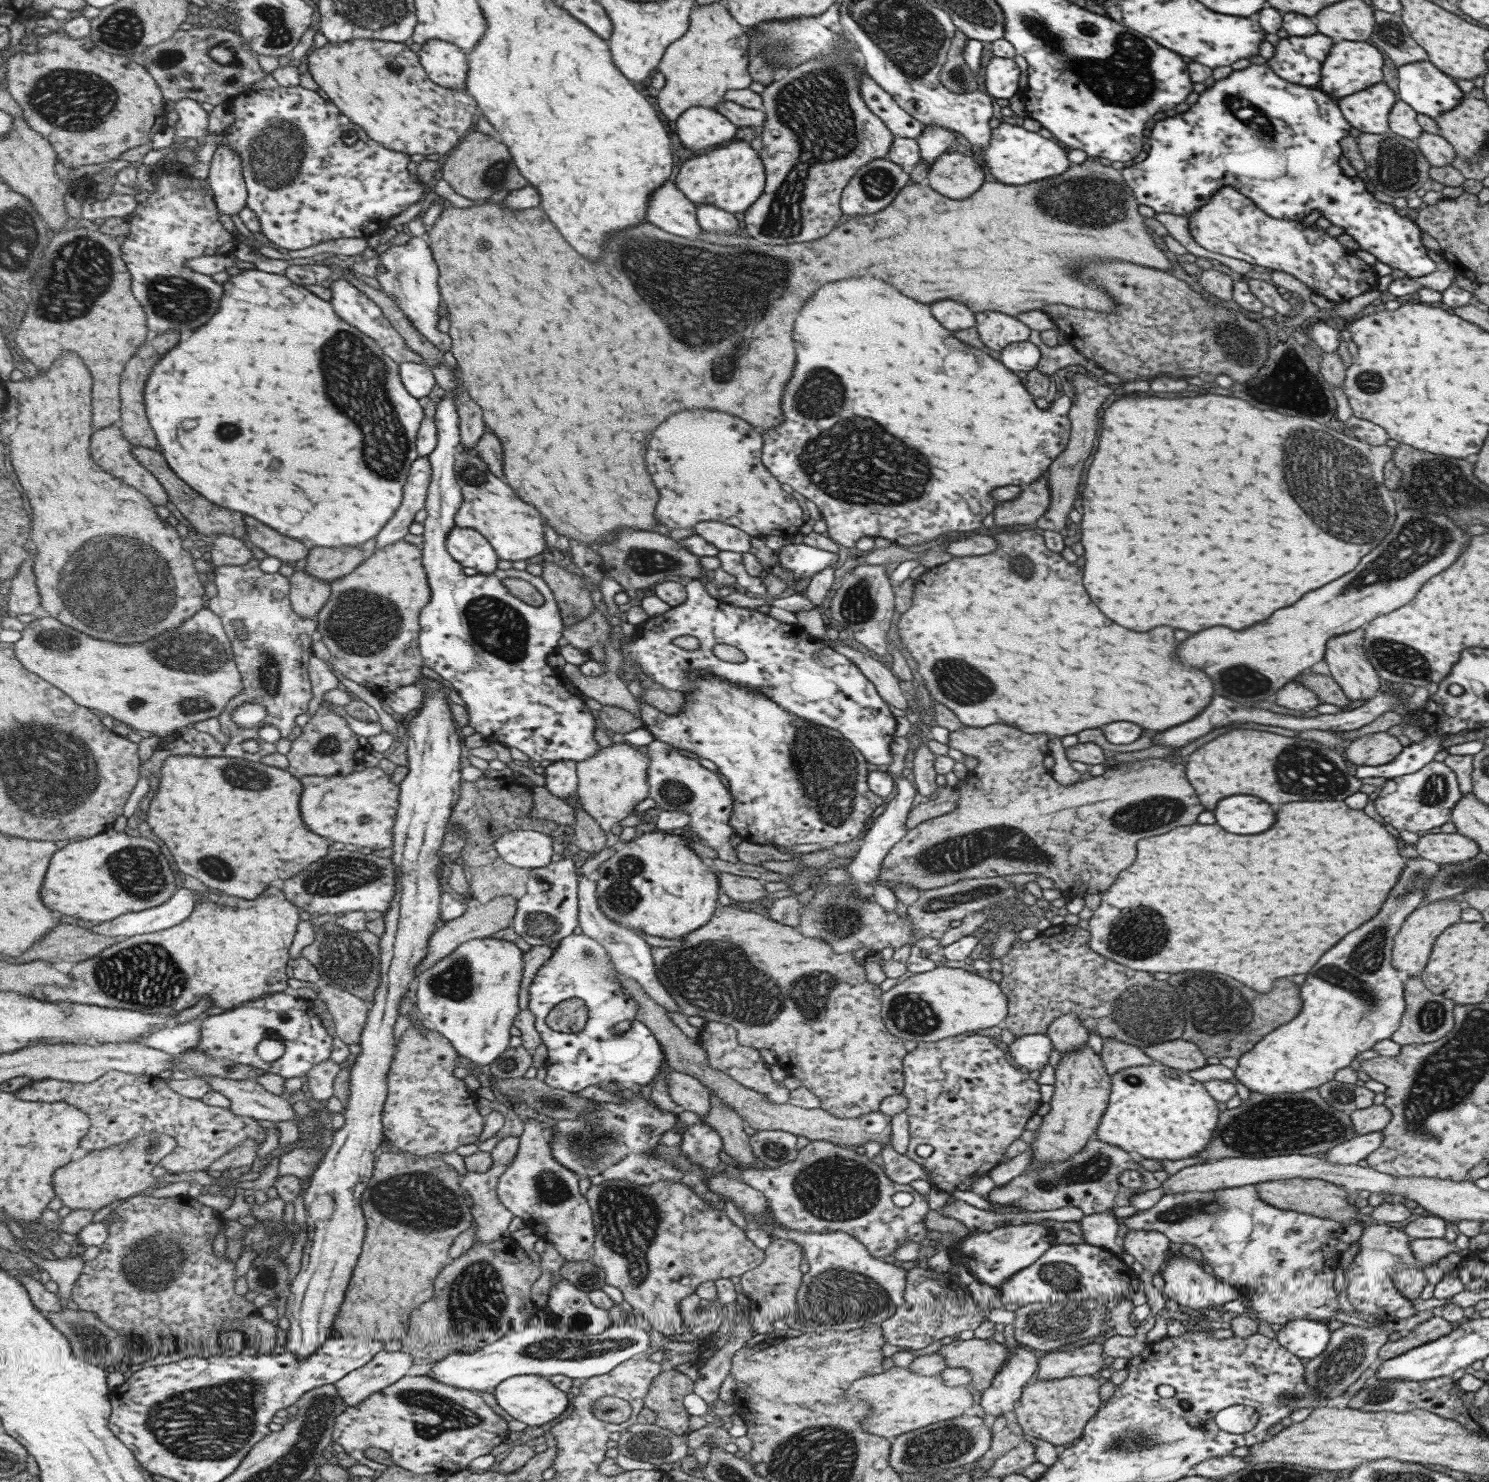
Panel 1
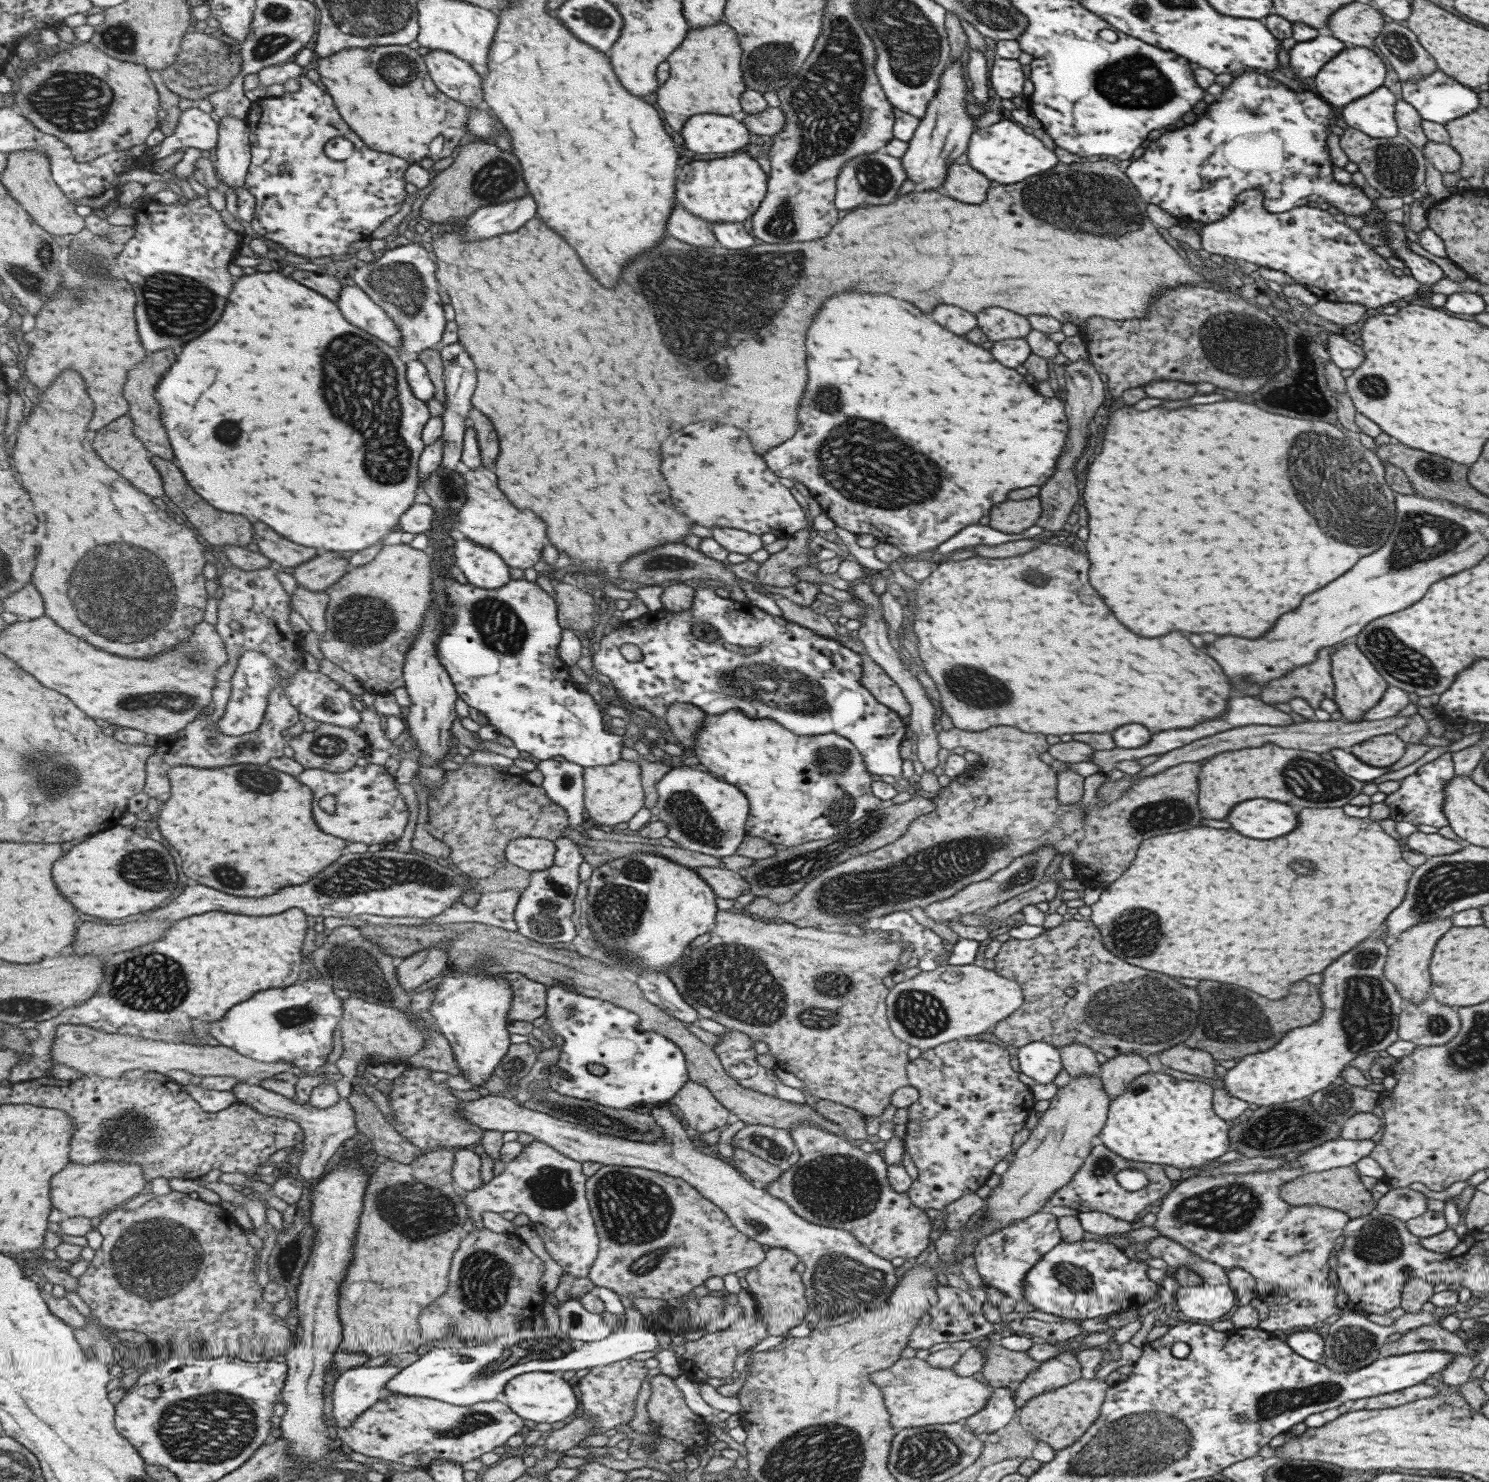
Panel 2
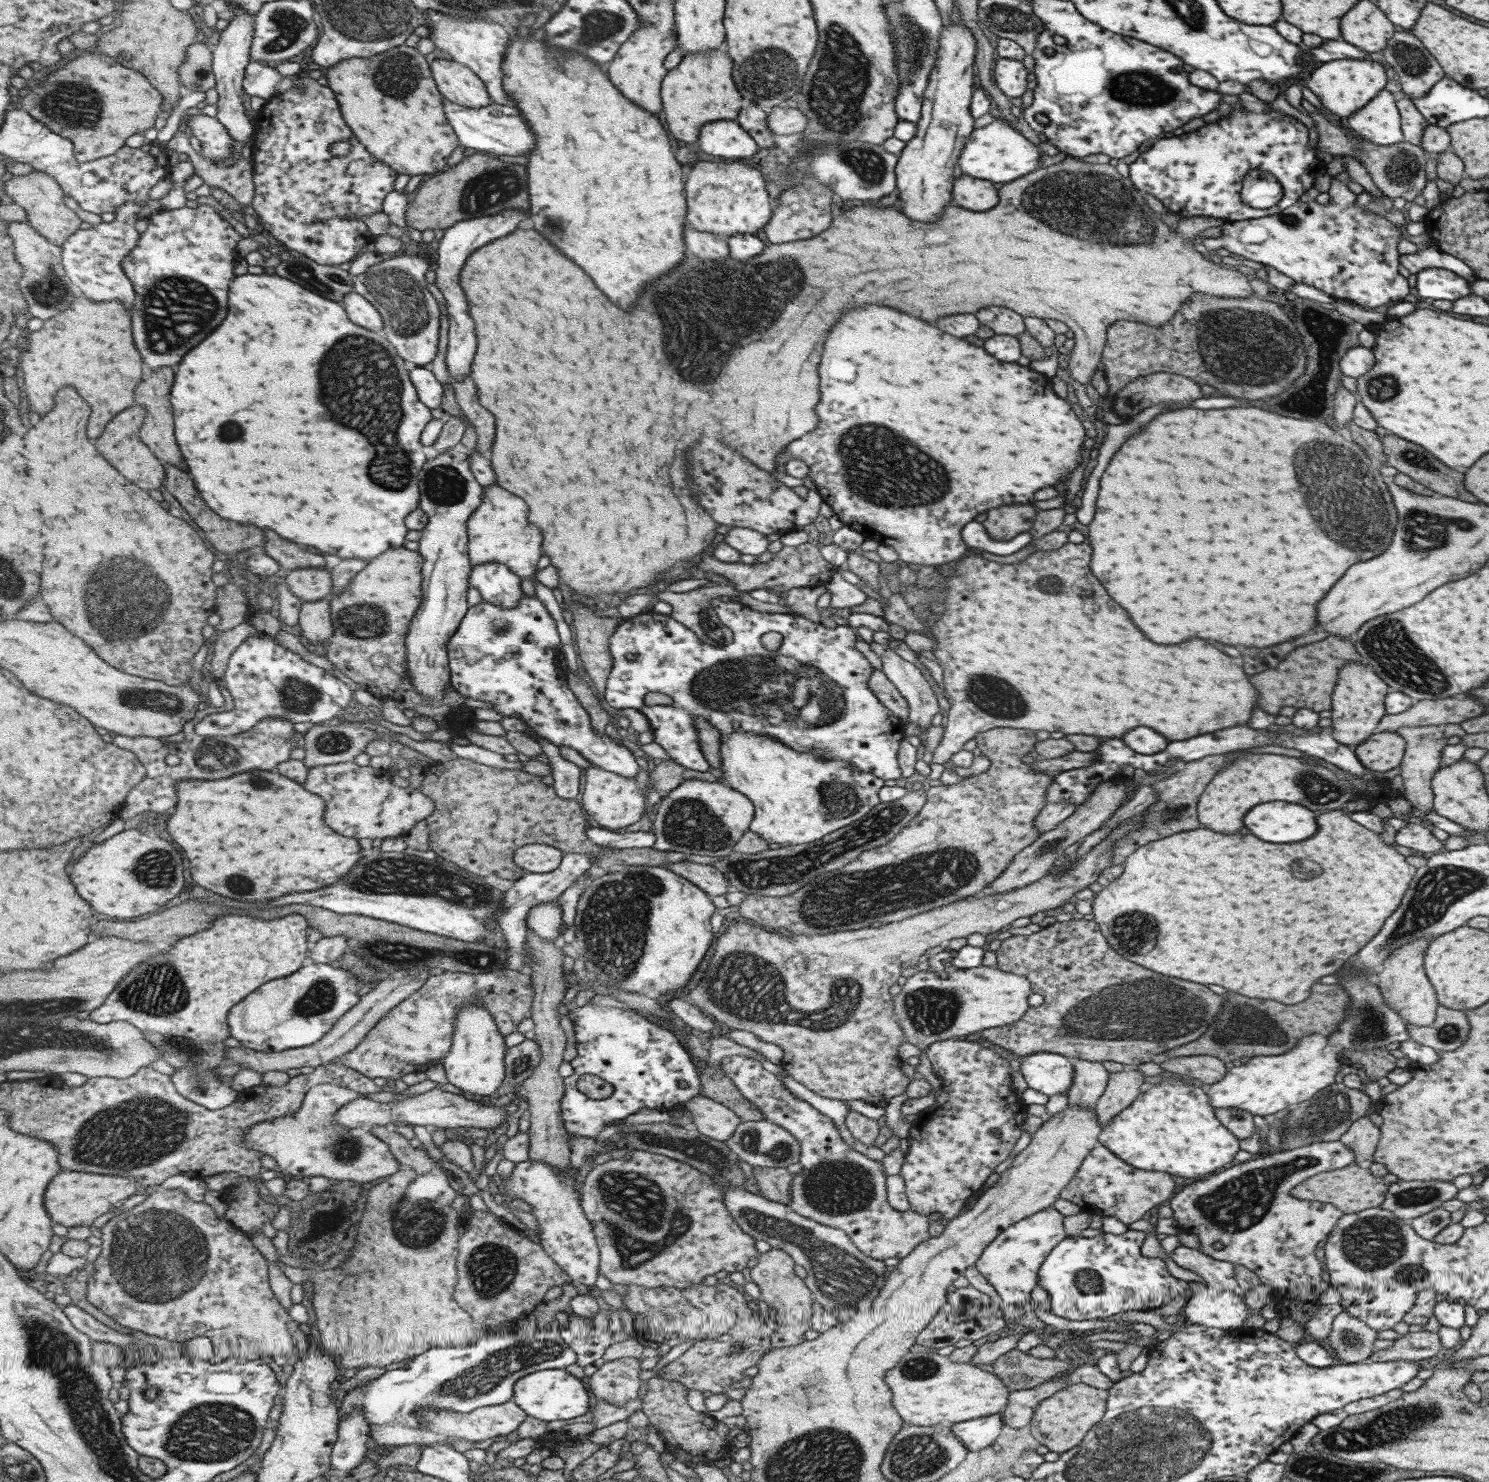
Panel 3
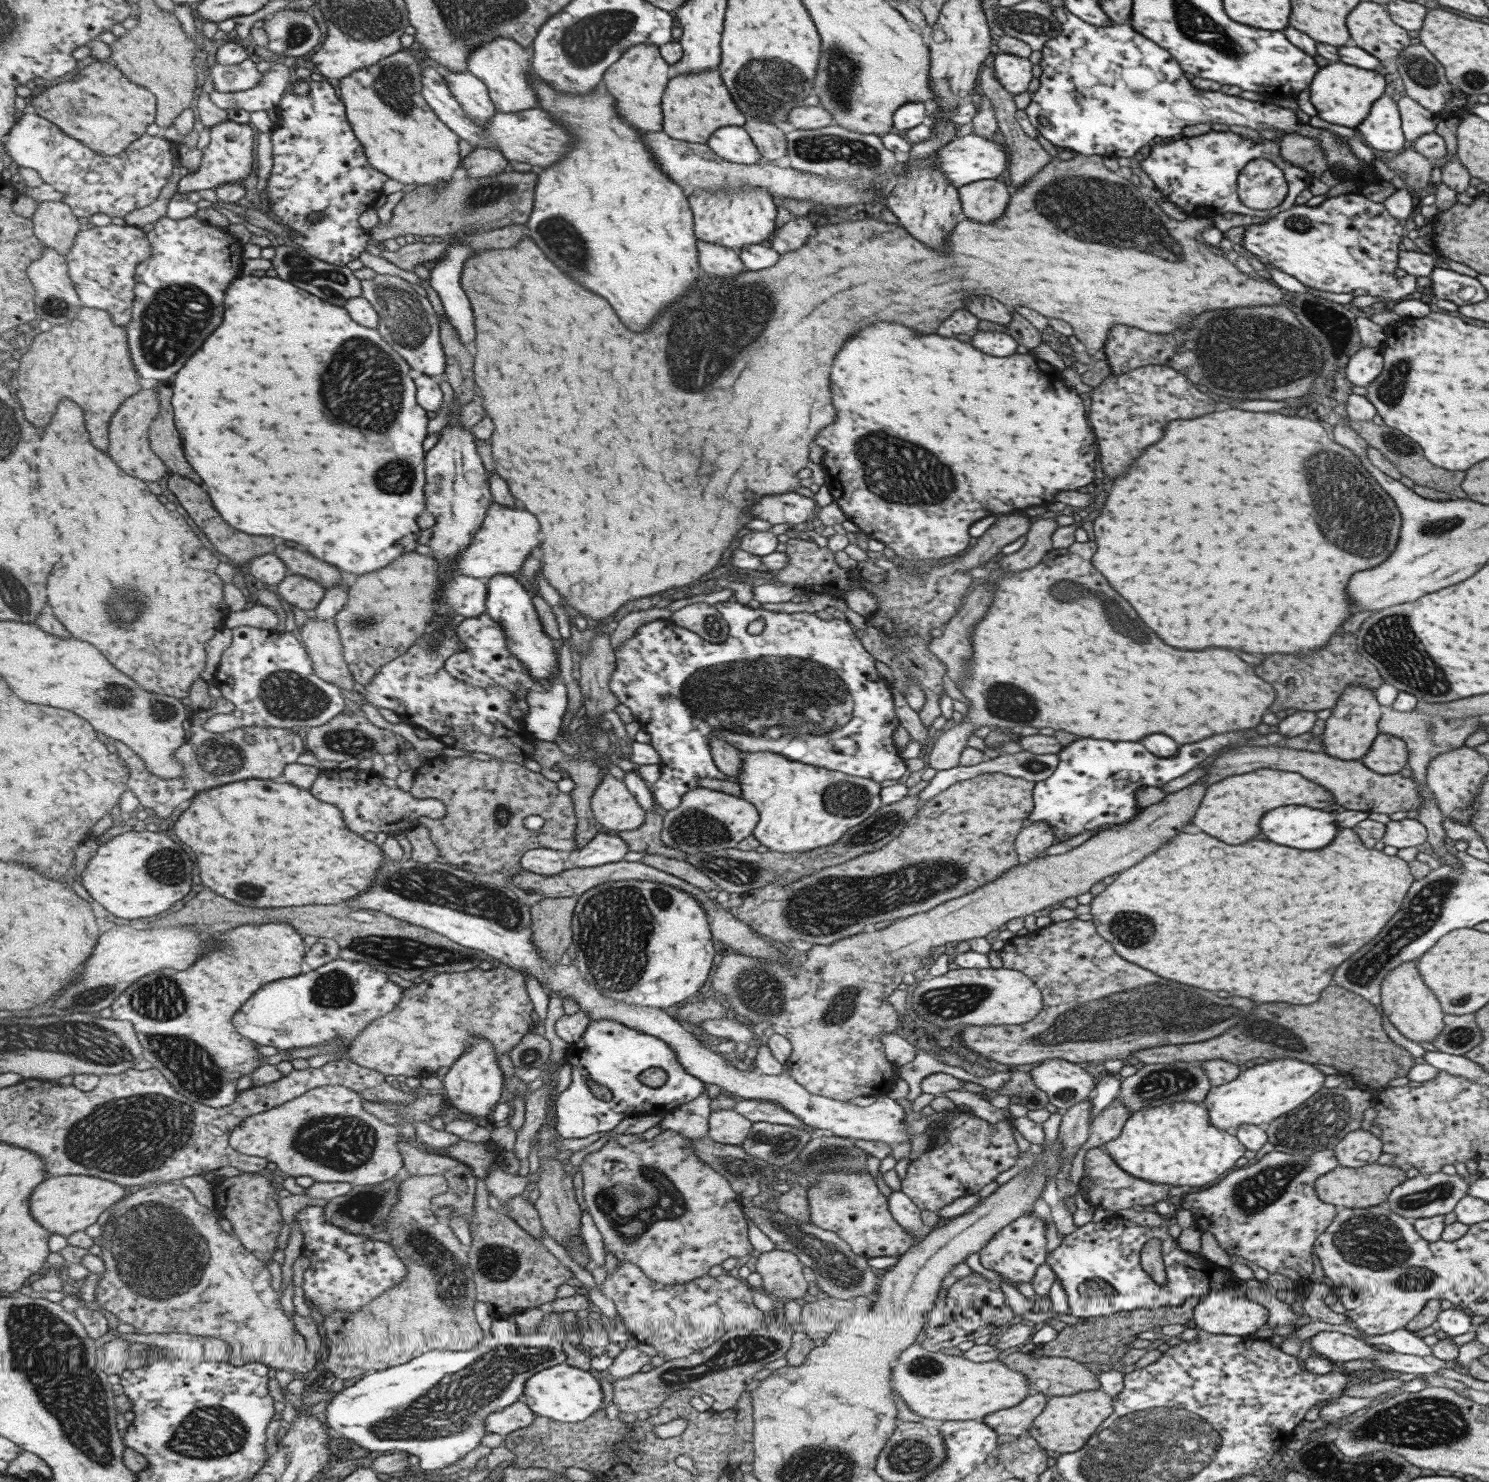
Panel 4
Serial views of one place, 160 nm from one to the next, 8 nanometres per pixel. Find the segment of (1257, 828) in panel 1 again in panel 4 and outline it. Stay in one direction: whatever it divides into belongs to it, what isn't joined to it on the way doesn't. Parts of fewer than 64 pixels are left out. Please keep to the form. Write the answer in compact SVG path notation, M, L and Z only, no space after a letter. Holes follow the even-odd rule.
M1282 806L1274 808L1271 812L1263 814L1263 820L1259 820L1259 830L1261 834L1281 846L1291 846L1291 848L1299 848L1299 850L1317 850L1325 844L1330 844L1334 839L1335 833L1339 827L1352 828L1355 823L1364 820L1368 816L1368 812L1345 810L1340 814L1333 812L1323 812L1316 808L1308 806Z

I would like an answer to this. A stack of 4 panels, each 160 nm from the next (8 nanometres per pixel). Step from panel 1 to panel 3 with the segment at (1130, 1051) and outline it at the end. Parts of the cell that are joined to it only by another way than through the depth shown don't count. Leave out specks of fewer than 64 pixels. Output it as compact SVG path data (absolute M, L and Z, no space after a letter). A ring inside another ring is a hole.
M1126 1067L1123 1071L1108 1073L1104 1091L1094 1104L1094 1113L1101 1129L1110 1123L1110 1118L1135 1100L1144 1087L1143 1076L1135 1067Z

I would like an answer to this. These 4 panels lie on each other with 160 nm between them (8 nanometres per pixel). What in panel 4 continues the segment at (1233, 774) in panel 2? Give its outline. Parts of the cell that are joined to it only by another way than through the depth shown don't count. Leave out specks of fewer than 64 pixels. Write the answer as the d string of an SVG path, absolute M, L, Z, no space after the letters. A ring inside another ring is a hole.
M1258 768L1249 774L1223 778L1211 786L1207 785L1191 824L1225 844L1241 844L1259 834L1257 820L1274 808L1295 804L1323 811L1329 810L1333 803L1334 798L1327 789L1299 773Z

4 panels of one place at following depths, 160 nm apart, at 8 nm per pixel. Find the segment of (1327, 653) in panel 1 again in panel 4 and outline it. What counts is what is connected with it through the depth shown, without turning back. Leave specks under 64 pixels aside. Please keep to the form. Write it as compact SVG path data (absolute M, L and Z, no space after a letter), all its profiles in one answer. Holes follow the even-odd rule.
M1347 686L1331 708L1331 716L1324 722L1321 735L1321 751L1339 760L1359 760L1367 753L1378 735L1377 723L1383 707L1377 703L1374 692L1365 686Z

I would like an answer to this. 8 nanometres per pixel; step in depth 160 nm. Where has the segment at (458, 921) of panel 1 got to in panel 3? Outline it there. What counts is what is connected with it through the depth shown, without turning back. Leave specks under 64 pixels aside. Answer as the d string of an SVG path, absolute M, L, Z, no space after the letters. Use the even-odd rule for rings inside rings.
M429 967L392 972L377 988L364 995L360 1003L345 1016L342 1016L342 1019L338 1020L337 1024L317 1043L309 1047L291 1048L281 1052L259 1052L243 1046L231 1047L226 1052L227 1063L242 1064L247 1069L263 1073L271 1072L271 1070L287 1072L291 1068L303 1068L303 1066L312 1066L316 1069L329 1060L333 1060L333 1058L351 1052L366 1037L366 1034L376 1025L376 1022L381 1020L382 1016L385 1016L401 1001L407 1000L414 992L417 992L428 981L429 977Z

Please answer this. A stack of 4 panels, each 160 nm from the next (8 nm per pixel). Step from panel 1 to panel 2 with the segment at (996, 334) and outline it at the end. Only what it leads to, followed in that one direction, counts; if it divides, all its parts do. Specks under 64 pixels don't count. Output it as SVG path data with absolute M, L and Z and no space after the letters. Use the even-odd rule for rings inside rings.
M987 308L975 314L977 326L989 340L1025 339L1030 324L1024 316L1001 308Z

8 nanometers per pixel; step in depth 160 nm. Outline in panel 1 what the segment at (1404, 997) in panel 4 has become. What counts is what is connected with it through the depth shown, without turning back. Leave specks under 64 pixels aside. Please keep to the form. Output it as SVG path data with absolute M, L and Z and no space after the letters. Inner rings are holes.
M1459 898L1439 899L1419 905L1404 918L1399 932L1394 936L1391 950L1391 964L1402 977L1419 978L1427 962L1433 940L1439 936L1439 932L1460 921L1462 905L1463 902Z

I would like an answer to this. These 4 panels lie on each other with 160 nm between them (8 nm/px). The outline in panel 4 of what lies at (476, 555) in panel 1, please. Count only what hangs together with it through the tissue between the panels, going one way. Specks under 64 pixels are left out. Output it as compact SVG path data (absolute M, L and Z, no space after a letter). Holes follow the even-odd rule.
M498 574L486 581L488 583L487 613L506 630L507 646L511 649L512 655L521 659L528 671L532 672L535 689L549 692L555 684L553 674L559 673L557 652L554 640L543 631L539 614L531 602L531 594L527 592L527 586L510 574Z

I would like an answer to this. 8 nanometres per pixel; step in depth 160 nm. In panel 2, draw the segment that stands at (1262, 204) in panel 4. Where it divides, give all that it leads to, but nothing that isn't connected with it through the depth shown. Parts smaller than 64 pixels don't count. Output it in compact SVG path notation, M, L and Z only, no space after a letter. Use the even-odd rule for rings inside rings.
M1242 190L1237 194L1237 204L1227 216L1221 220L1204 224L1199 228L1200 248L1211 254L1229 256L1241 262L1249 262L1257 267L1284 272L1301 284L1318 299L1327 302L1354 302L1365 308L1391 305L1403 296L1420 290L1420 284L1411 276L1395 276L1387 260L1377 255L1373 248L1363 243L1358 236L1358 230L1349 229L1347 224L1339 223L1333 211L1323 211L1319 208L1310 208L1307 205L1299 206L1287 212L1270 214L1263 209L1263 198L1260 190Z

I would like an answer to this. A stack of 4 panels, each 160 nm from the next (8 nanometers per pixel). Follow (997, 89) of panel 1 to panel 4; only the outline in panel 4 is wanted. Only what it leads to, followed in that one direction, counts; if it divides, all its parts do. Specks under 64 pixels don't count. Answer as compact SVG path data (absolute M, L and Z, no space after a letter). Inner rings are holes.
M997 53L993 60L994 77L1009 94L1021 94L1029 86L1031 65L1027 58Z

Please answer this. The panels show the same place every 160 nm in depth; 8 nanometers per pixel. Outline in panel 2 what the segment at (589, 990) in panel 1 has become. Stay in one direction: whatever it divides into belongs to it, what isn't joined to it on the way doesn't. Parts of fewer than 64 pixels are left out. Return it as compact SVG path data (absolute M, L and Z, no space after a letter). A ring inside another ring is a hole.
M551 985L547 1002L546 1020L550 1022L554 1033L564 1040L556 1065L566 1072L567 1078L561 1075L550 1076L550 1086L557 1092L579 1100L590 1100L609 1108L626 1109L627 1106L637 1103L652 1107L669 1102L683 1083L687 1082L684 1056L680 1048L667 1037L642 1030L639 1027L639 1017L629 1009L614 1005L610 1001L584 997L571 991L567 985ZM591 1064L601 1064L605 1067L605 1072L600 1076L593 1075L589 1071Z

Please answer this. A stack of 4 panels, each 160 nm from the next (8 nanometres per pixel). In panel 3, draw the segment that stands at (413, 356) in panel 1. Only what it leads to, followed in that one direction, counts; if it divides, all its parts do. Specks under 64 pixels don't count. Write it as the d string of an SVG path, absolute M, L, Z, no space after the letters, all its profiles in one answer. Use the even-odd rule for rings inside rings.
M355 290L344 296L345 306L351 320L372 332L383 334L385 320L379 309L366 296Z

